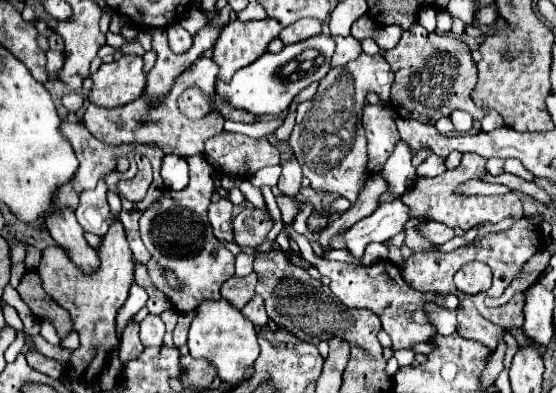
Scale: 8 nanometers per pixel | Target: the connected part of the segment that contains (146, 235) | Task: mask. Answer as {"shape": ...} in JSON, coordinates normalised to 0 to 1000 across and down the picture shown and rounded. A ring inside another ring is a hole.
{"shape":[[[363,392],[342,397],[338,422],[342,468],[324,489],[295,483],[295,494],[252,550],[255,616],[273,646],[270,667],[263,672],[270,712],[324,794],[349,789],[360,768],[367,768],[367,758],[396,758],[396,728],[414,702],[421,702],[421,646],[414,646],[414,636],[385,601],[374,560],[374,524],[385,494],[374,412]],[[299,687],[306,687],[324,712],[324,738],[309,733],[299,707],[291,707]]]}

